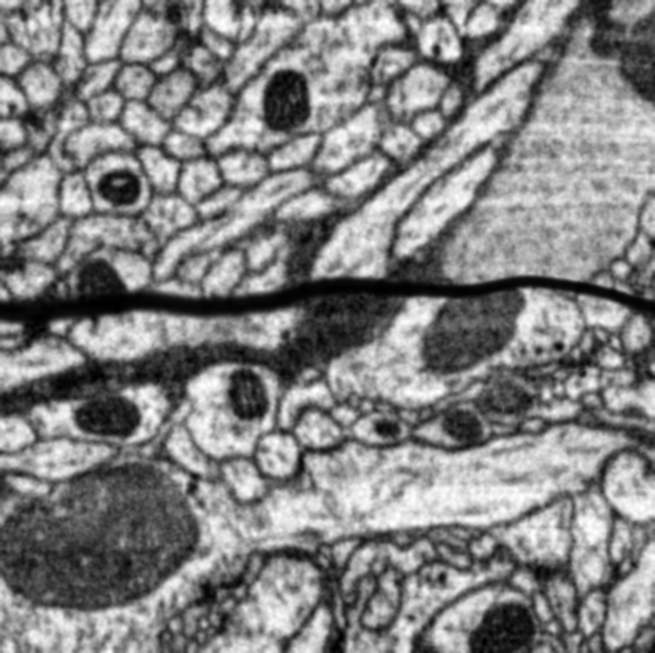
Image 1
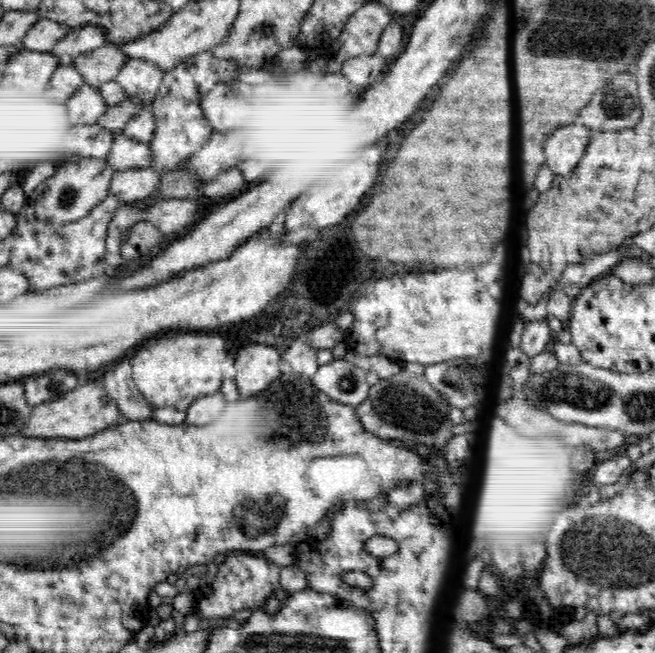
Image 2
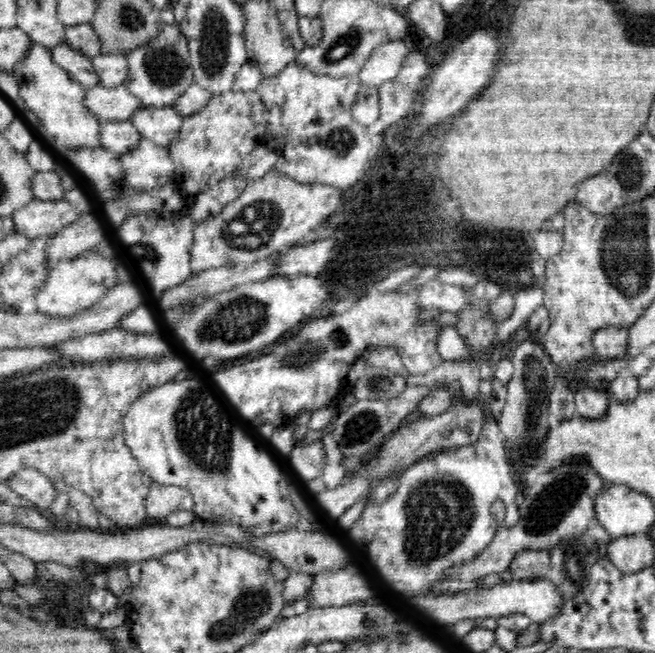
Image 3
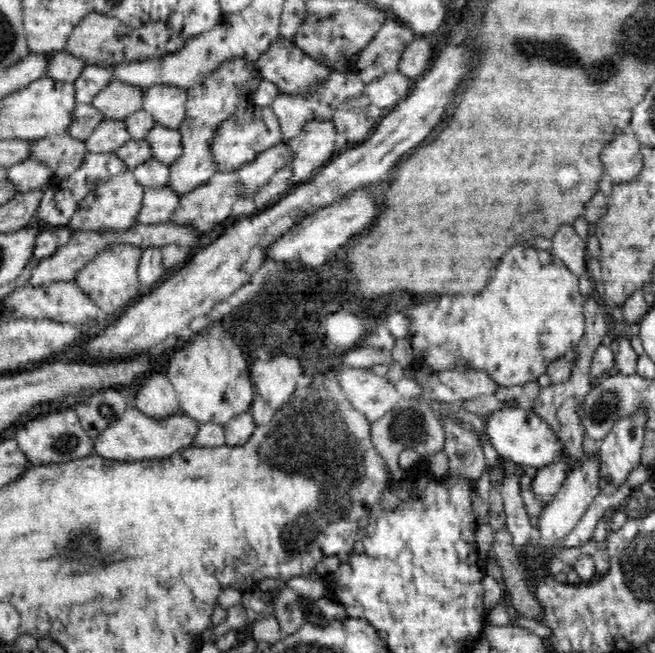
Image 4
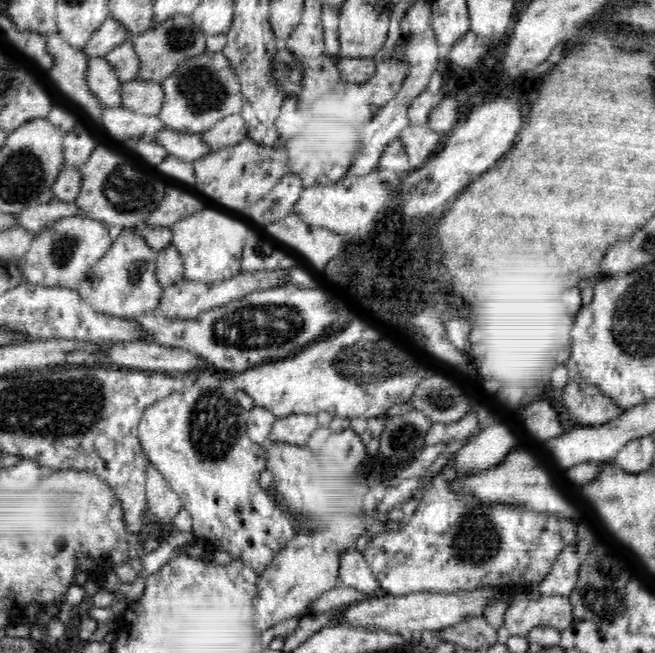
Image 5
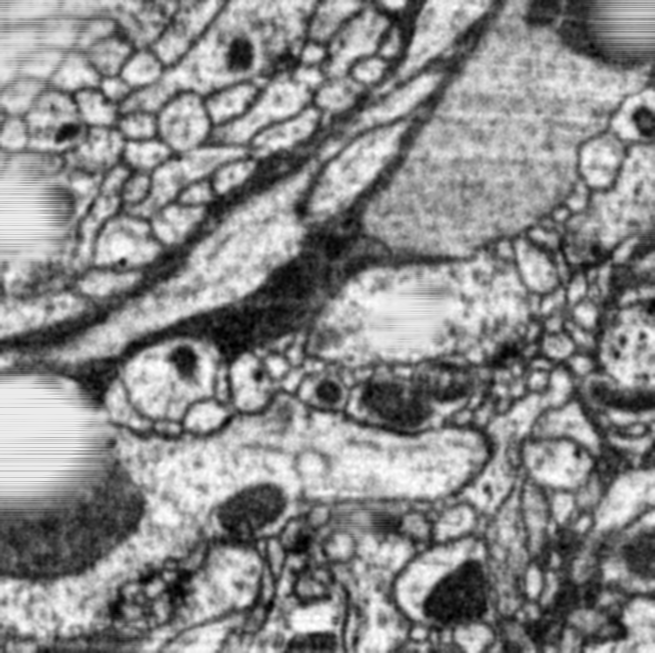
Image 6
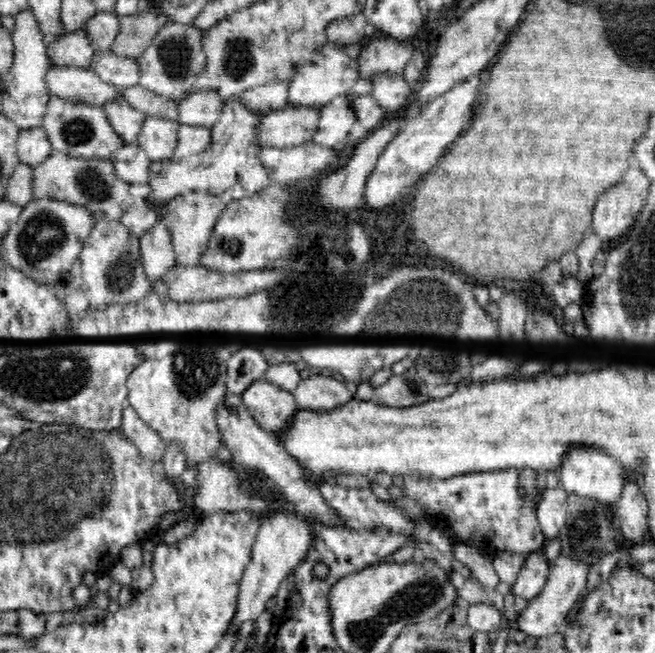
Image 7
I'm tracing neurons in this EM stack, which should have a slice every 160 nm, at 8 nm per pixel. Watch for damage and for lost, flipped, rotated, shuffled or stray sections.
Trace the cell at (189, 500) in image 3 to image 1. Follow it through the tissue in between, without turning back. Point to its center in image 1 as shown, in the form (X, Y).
(179, 445)

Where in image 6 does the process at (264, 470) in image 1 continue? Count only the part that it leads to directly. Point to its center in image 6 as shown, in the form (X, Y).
(206, 417)

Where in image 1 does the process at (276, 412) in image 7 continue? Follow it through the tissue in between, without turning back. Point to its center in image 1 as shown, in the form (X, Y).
(316, 430)

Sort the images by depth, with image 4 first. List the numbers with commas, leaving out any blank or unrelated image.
4, 2, 6, 1, 7, 5, 3

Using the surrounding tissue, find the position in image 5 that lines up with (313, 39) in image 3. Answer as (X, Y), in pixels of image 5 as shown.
(359, 82)

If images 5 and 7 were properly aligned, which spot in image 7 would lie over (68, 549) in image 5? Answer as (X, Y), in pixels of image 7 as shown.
(60, 519)

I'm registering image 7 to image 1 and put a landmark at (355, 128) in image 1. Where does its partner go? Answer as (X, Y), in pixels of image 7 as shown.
(306, 87)

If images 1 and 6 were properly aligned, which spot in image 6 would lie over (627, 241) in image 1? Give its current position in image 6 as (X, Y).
(575, 199)

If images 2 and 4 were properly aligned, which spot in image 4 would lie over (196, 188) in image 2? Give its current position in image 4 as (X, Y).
(226, 211)

